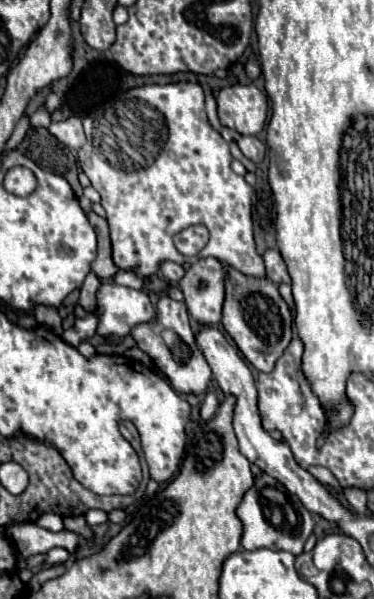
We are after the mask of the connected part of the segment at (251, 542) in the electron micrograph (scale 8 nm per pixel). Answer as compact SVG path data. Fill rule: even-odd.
M261 474L261 476L257 476L255 478L255 484L251 486L251 490L247 490L247 494L243 496L243 500L241 500L241 504L237 506L237 516L239 516L239 520L241 520L241 524L243 524L243 534L241 534L241 546L245 548L245 550L257 550L257 548L271 548L271 550L287 550L287 552L291 552L291 554L301 554L303 552L303 544L305 544L305 540L307 540L307 536L313 532L313 526L315 526L315 522L313 522L313 516L299 504L299 500L295 500L295 496L291 496L289 492L287 492L287 496L289 496L289 500L291 500L291 504L293 504L293 508L297 510L297 516L301 516L301 518L305 518L305 520L299 520L301 522L301 528L299 528L299 534L295 534L295 532L287 532L287 530L281 530L281 528L275 528L273 524L269 524L269 520L265 518L265 514L263 514L263 508L261 508L261 502L259 502L259 490L263 488L263 486L273 486L273 488L283 488L275 478L271 478L271 476L267 476L267 474Z

